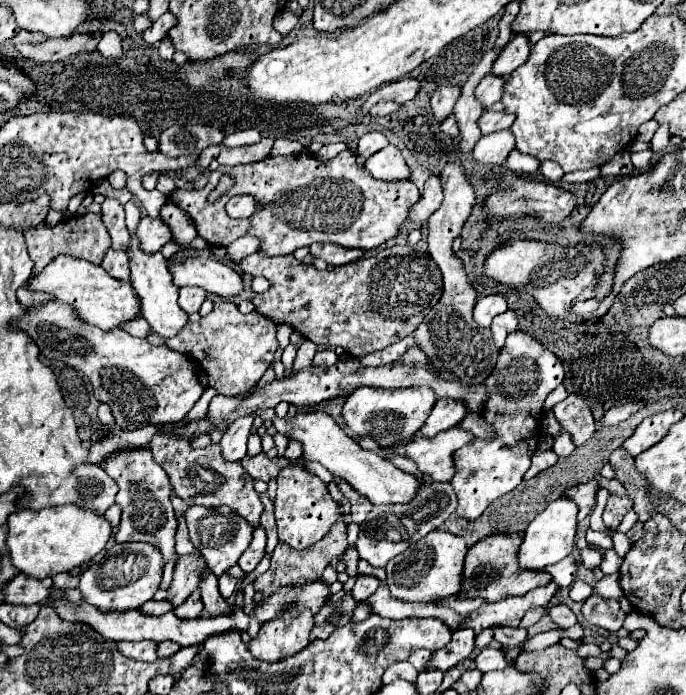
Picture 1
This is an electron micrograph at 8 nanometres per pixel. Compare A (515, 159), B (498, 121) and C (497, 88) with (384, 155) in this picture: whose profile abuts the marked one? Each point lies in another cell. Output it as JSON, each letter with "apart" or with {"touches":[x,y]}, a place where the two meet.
{"A":"apart","B":"apart","C":"apart"}

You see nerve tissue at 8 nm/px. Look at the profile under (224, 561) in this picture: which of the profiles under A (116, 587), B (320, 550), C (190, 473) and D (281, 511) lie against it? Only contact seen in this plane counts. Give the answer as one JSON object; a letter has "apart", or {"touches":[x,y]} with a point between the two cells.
{"A":"apart","B":"apart","C":{"touches":[225,506]},"D":"apart"}

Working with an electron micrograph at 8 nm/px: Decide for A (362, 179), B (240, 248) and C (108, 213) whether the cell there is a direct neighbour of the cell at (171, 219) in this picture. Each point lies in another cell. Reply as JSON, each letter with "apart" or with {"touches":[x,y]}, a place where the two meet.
{"A":{"touches":[185,213]},"B":"apart","C":"apart"}

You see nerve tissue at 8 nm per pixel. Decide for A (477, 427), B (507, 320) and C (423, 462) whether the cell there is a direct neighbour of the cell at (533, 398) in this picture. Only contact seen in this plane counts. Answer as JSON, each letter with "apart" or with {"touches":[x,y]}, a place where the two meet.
{"A":{"touches":[491,425]},"B":{"touches":[507,336]},"C":{"touches":[453,456]}}

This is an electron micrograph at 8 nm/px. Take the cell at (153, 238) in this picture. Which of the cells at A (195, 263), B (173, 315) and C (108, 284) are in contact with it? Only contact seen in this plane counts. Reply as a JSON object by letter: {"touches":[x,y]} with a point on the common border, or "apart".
{"A":"apart","B":{"touches":[139,240]},"C":"apart"}

